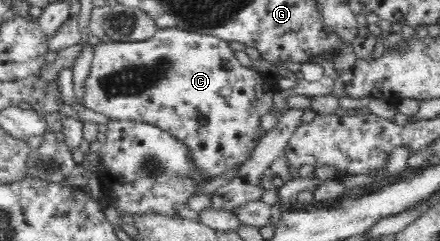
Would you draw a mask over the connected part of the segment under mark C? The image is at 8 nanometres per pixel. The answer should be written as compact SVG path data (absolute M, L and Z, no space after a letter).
M166 28L158 29L148 40L99 42L93 46L93 53L90 72L83 82L81 106L112 121L144 122L177 136L190 147L196 165L209 179L238 169L250 158L261 138L260 118L270 112L278 89L253 67L243 66L230 42L214 35Z

